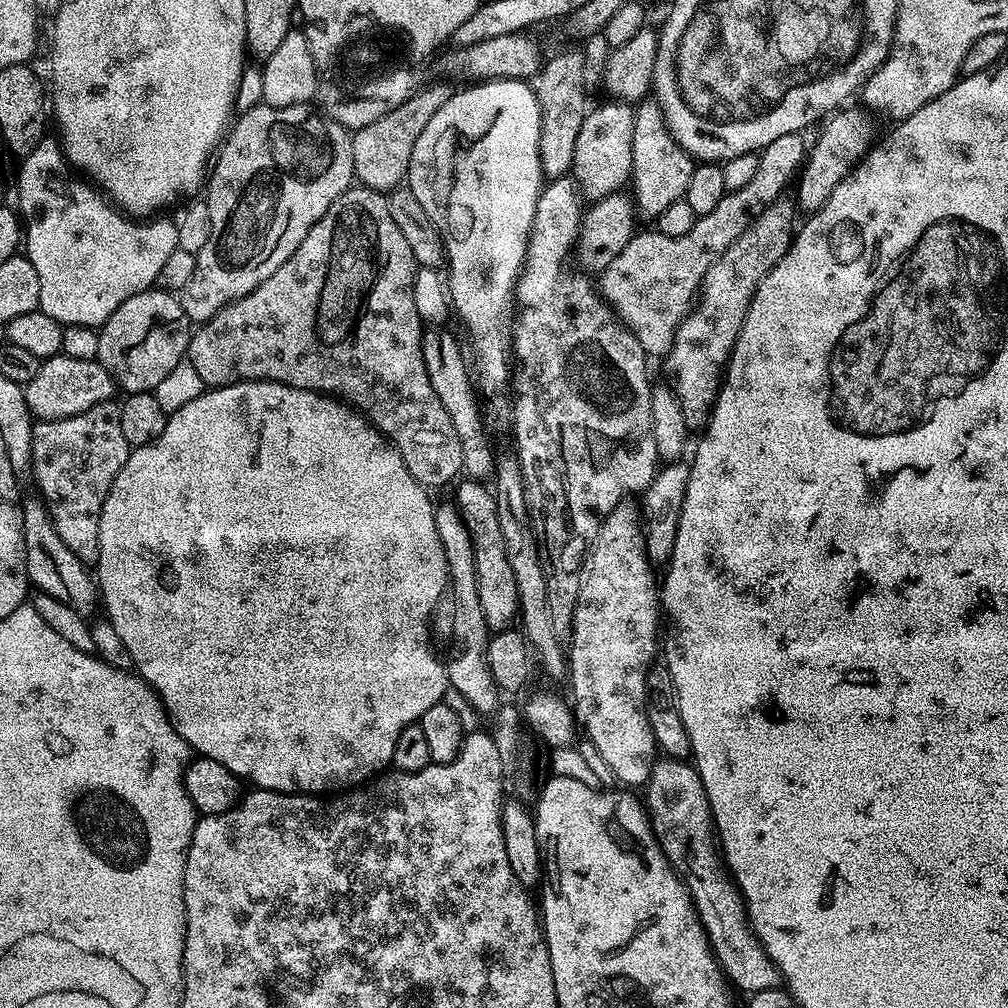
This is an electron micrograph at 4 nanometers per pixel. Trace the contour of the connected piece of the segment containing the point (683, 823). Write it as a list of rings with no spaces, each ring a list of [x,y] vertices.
[[[684,758],[657,759],[652,765],[646,791],[646,811],[648,819],[652,821],[652,833],[669,866],[688,888],[692,904],[708,936],[708,944],[720,963],[727,983],[743,994],[777,987],[776,966],[752,935],[740,891],[726,871],[706,790],[695,767]]]

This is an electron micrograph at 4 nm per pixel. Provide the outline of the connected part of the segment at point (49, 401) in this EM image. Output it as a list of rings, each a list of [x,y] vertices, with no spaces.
[[[61,354],[43,361],[38,375],[29,384],[23,385],[23,390],[28,409],[36,420],[61,420],[82,414],[104,400],[112,400],[118,392],[118,385],[99,360],[70,358]]]

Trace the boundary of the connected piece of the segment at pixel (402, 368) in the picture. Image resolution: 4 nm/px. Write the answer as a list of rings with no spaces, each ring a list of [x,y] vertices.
[[[363,186],[347,188],[333,202],[330,210],[326,210],[326,214],[322,214],[322,218],[314,222],[310,234],[302,238],[302,246],[298,246],[298,250],[294,250],[294,254],[290,254],[290,258],[286,258],[286,262],[282,262],[282,266],[278,266],[278,270],[274,270],[274,274],[270,274],[266,282],[250,290],[250,294],[231,300],[225,308],[218,310],[218,314],[203,321],[193,331],[192,341],[188,343],[186,358],[194,366],[194,370],[198,370],[202,382],[209,389],[225,388],[231,384],[240,384],[243,380],[269,380],[298,390],[310,390],[339,398],[343,403],[363,414],[368,423],[378,429],[388,443],[396,446],[396,449],[400,451],[402,462],[406,462],[406,470],[410,470],[410,474],[418,483],[423,484],[429,490],[440,488],[443,484],[450,483],[451,485],[464,472],[464,444],[458,438],[458,430],[454,430],[454,422],[446,406],[442,406],[438,394],[434,394],[434,386],[430,386],[430,374],[426,374],[426,362],[422,362],[424,328],[418,310],[414,306],[414,274],[417,267],[414,254],[410,254],[410,245],[407,244],[403,234],[398,231],[394,218],[390,218],[387,195]]]

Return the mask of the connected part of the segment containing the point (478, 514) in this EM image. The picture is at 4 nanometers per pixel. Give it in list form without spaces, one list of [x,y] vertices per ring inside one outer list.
[[[461,479],[455,485],[457,488],[454,503],[460,510],[460,517],[474,546],[478,598],[482,598],[482,614],[486,614],[489,629],[508,630],[513,627],[518,616],[514,574],[510,571],[510,562],[506,562],[506,546],[502,542],[502,526],[498,526],[495,495],[489,489],[487,492],[484,486],[479,480]]]

